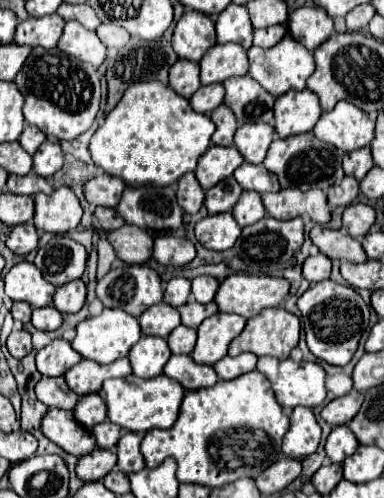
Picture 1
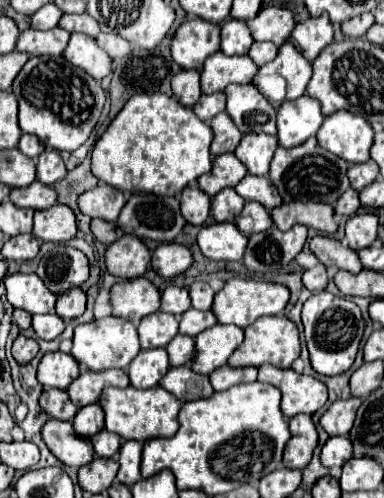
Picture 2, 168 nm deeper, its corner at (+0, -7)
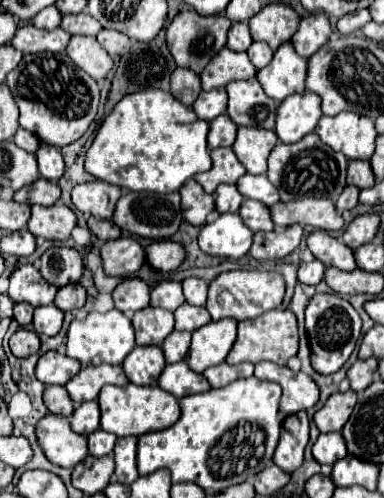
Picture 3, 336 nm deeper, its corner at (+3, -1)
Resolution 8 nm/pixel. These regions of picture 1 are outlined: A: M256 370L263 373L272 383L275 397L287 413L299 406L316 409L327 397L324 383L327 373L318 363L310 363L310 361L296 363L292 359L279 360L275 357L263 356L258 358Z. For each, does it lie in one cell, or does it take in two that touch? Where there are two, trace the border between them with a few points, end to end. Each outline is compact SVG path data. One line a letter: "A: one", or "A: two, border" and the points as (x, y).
A: one

